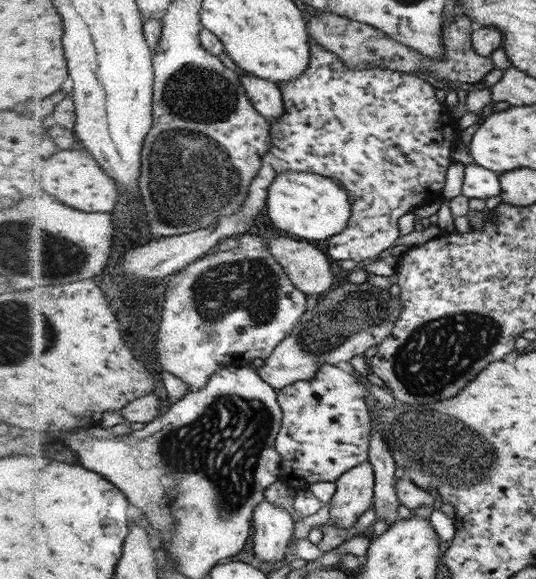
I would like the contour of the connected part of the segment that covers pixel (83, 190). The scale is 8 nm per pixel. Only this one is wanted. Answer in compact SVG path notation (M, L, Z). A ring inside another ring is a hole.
M61 149L47 161L47 171L43 185L49 193L57 195L69 207L91 211L91 213L111 213L121 199L119 184L110 176L105 167L101 167L99 160L87 150Z

